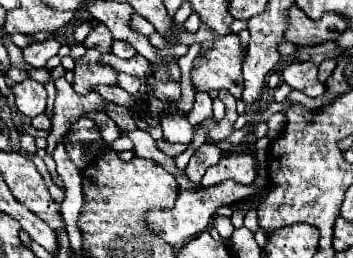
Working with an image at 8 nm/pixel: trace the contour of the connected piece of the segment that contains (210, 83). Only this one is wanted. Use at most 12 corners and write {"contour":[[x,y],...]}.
{"contour":[[237,34],[217,38],[195,58],[197,90],[229,90],[241,98],[245,52]]}

